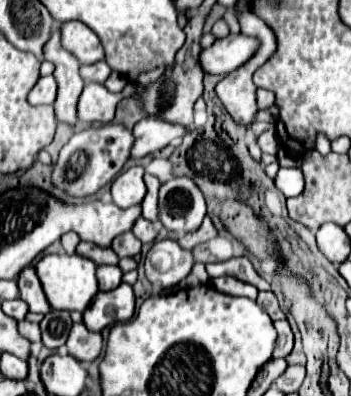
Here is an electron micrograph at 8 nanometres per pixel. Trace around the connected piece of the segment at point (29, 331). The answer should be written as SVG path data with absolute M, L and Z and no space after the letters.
M23 319L23 321L19 323L19 333L21 333L23 337L27 337L27 339L29 339L31 343L35 343L35 345L41 343L41 331L39 331L39 325L37 325L37 323L31 323L31 321Z

